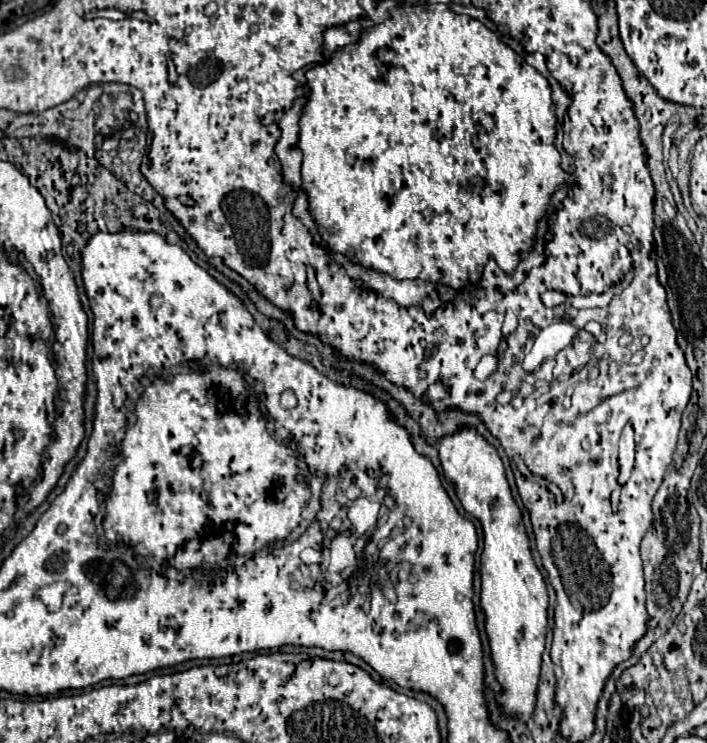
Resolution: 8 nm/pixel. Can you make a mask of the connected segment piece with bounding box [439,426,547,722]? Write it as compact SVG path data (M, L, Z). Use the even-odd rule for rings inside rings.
M467 426L459 434L441 440L439 458L445 478L455 484L461 506L481 520L485 534L481 556L481 608L485 612L485 630L491 644L495 674L503 686L503 694L497 696L497 702L505 712L513 712L513 716L527 722L535 708L541 654L546 643L545 580L533 562L521 510L511 496L497 450L487 444L475 428Z

